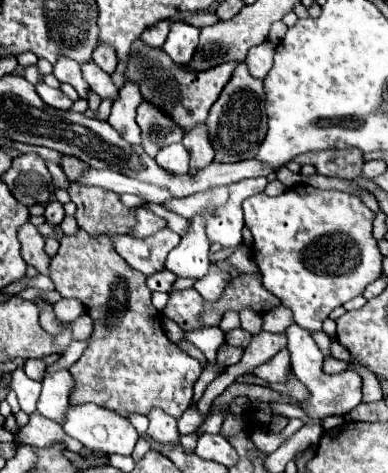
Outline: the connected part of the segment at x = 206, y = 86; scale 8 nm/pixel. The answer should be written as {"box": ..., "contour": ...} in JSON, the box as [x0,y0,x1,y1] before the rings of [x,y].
{"box":[127,40,239,132],"contour":[[[137,40],[131,50],[127,80],[137,82],[143,98],[155,102],[157,106],[163,106],[163,110],[167,110],[167,114],[173,114],[175,122],[179,122],[179,126],[183,126],[183,130],[187,132],[191,130],[191,126],[207,120],[209,108],[215,104],[225,84],[231,80],[237,64],[239,62],[223,62],[213,70],[205,70],[203,74],[191,74],[191,70],[183,70],[183,66],[175,64],[163,50],[151,50]]]}

